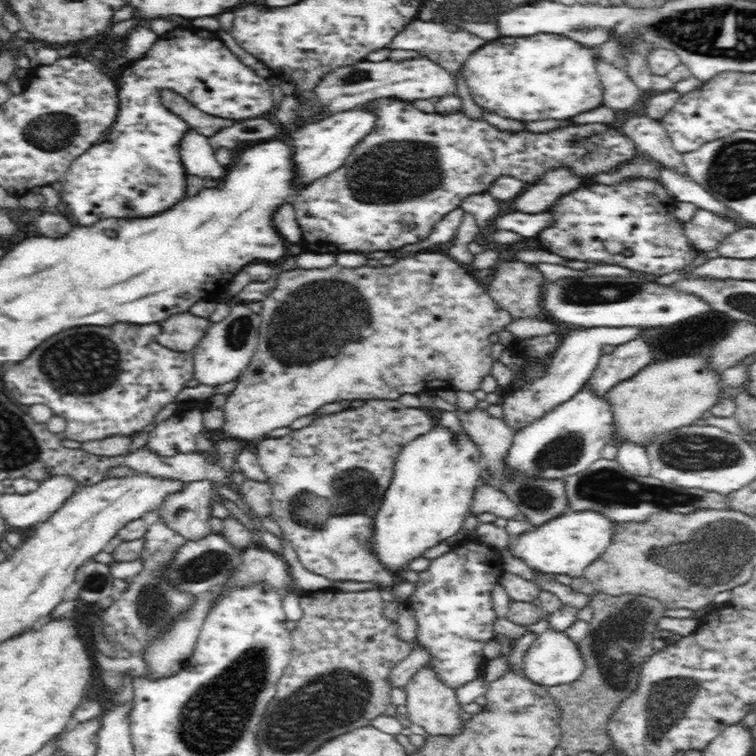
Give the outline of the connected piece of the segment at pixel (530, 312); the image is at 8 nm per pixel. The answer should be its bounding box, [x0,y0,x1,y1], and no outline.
[487,261,546,319]

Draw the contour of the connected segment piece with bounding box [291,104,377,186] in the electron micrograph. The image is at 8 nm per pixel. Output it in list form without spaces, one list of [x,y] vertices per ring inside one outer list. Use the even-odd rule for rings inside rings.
[[[369,104],[366,109],[362,106],[345,110],[315,123],[300,126],[292,132],[291,142],[296,146],[295,154],[297,162],[300,162],[301,178],[304,178],[306,186],[316,178],[338,170],[344,164],[352,149],[376,128],[376,113],[374,107]]]

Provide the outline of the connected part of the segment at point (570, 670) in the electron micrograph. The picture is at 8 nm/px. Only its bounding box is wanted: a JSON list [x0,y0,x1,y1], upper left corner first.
[519,628,586,687]

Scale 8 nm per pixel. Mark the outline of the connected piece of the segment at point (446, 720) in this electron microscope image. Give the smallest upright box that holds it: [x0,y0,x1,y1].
[404,668,465,737]

